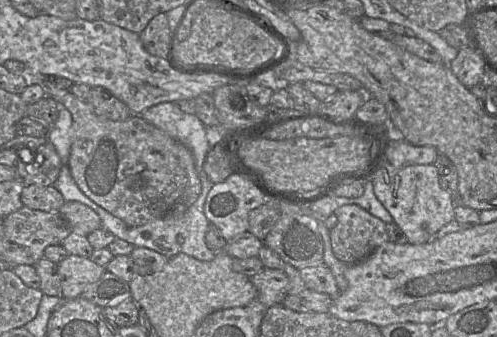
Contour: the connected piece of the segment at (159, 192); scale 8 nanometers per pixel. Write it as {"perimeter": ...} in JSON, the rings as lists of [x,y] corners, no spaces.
{"perimeter":[[[49,87],[46,96],[62,103],[72,115],[72,145],[66,166],[79,189],[107,212],[138,227],[178,207],[188,207],[198,198],[202,186],[192,152],[141,115],[124,121],[102,118],[69,89]]]}

